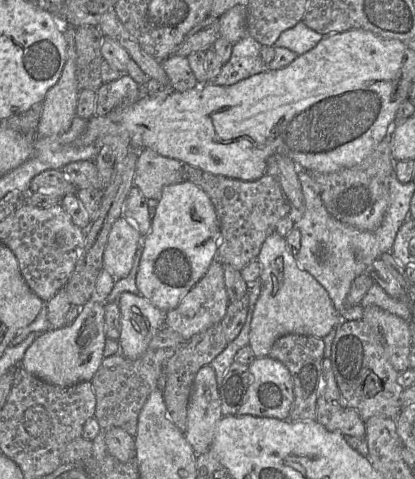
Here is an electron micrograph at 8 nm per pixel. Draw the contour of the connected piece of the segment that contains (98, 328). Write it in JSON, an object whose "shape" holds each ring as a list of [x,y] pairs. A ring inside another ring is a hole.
{"shape":[[[89,300],[70,325],[43,332],[26,350],[21,367],[46,383],[68,387],[91,381],[104,358],[106,341],[104,303]]]}

